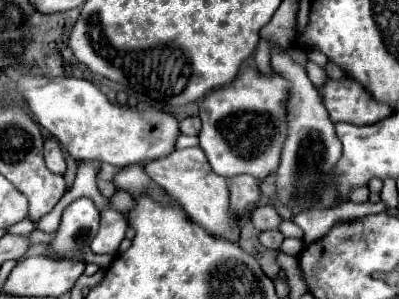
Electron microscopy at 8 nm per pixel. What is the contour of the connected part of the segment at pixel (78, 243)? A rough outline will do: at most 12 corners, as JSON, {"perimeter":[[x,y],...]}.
{"perimeter":[[92,199],[64,209],[54,239],[56,257],[72,257],[96,237],[100,213]]}

